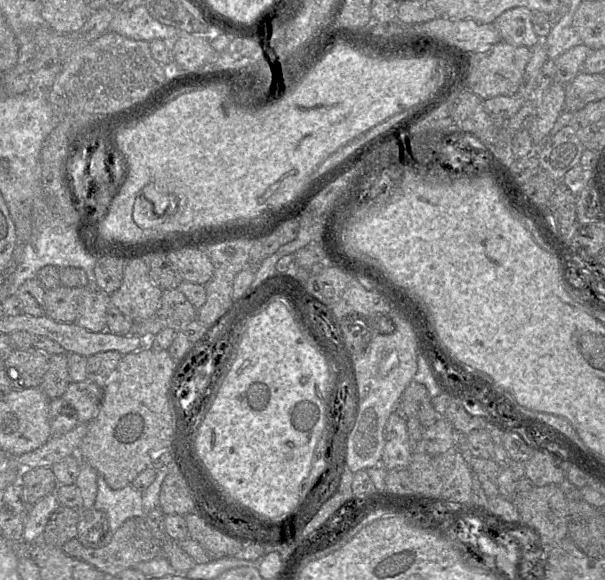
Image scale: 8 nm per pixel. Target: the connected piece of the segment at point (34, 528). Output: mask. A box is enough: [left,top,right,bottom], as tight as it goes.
[22,492,59,543]

